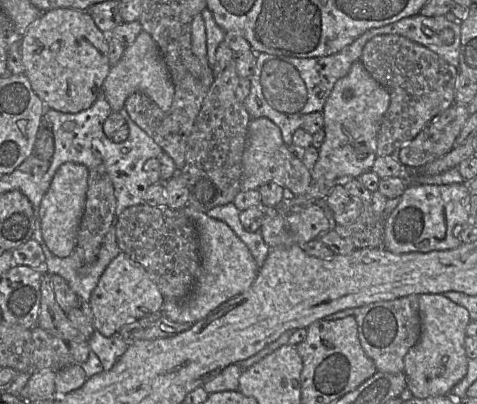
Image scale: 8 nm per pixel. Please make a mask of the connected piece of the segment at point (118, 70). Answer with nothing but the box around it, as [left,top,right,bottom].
[102,31,175,112]

